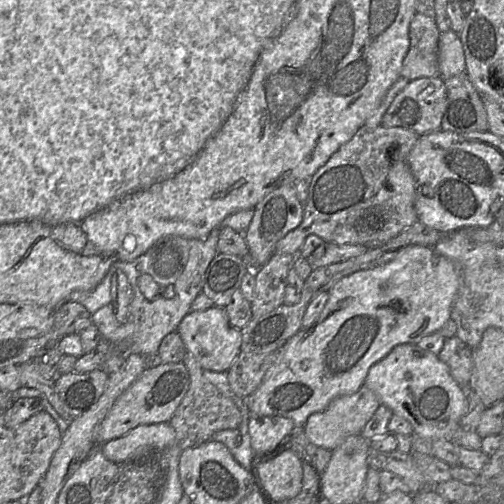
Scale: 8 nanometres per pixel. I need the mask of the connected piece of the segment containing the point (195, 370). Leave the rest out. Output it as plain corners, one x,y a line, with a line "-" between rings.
185,352
182,361
188,370
190,385
168,423
175,431
179,448
185,450
211,441
212,435
217,431
237,428
241,422
241,413
230,398
204,377
202,366
190,352

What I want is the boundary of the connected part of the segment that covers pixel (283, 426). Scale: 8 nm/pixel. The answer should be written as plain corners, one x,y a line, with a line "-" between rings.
250,413
248,422
248,433
251,447
253,449
252,458
273,448
284,436
294,432
294,423
291,419
282,416
259,416

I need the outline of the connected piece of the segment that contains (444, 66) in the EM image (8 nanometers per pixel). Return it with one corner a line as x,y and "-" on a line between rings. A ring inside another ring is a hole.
453,30
439,35
439,70
443,79
466,72
463,45
459,34

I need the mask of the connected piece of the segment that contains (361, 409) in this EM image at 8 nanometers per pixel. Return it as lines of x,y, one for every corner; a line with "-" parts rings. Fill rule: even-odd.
363,385
354,394
336,397
324,410
311,414
303,426
304,434
309,442
333,451
347,437
360,434
380,404
377,395

